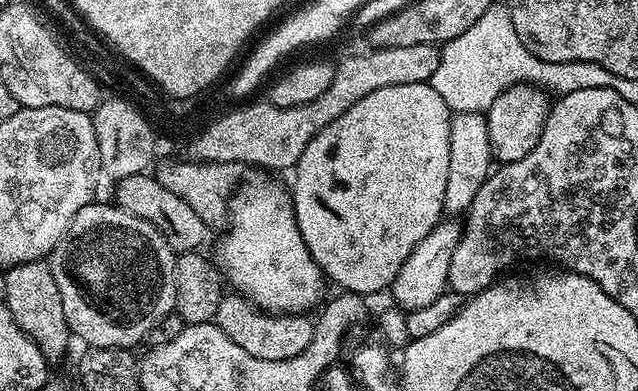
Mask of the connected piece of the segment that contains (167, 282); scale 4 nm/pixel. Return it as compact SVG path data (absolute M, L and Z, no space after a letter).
M115 203L82 207L50 254L54 283L58 283L58 295L62 295L62 311L66 311L69 330L75 336L77 333L85 346L94 348L131 350L139 341L143 342L150 327L174 310L176 258L170 243L146 219L130 215Z

